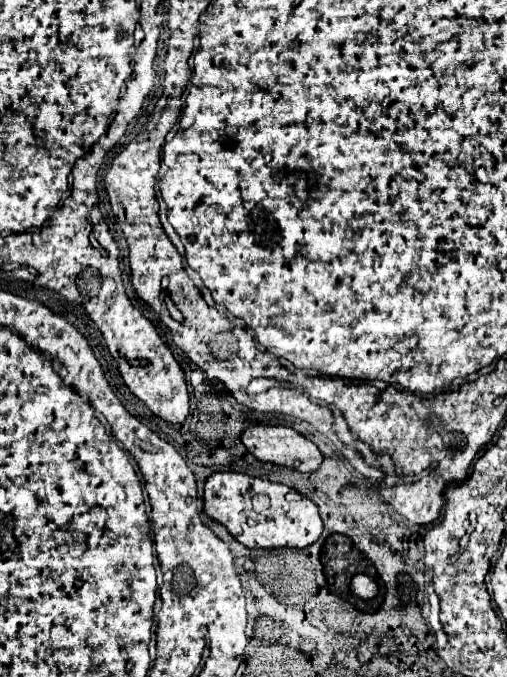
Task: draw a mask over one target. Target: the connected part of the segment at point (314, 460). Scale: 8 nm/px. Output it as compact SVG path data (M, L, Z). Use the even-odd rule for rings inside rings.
M253 426L241 434L243 446L261 462L315 472L323 456L305 436L287 426Z

